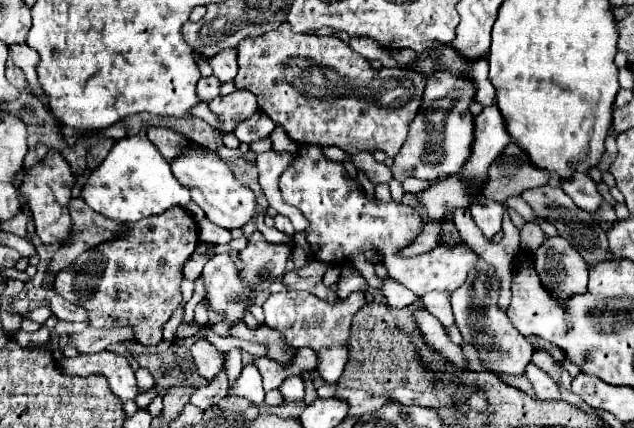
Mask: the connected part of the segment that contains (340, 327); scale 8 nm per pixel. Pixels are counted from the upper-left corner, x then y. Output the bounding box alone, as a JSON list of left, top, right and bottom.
[264,290,366,384]

